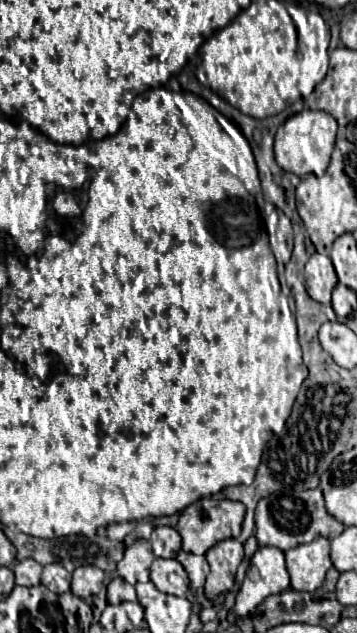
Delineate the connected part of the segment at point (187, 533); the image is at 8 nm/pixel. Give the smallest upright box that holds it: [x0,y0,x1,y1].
[177,498,245,554]

